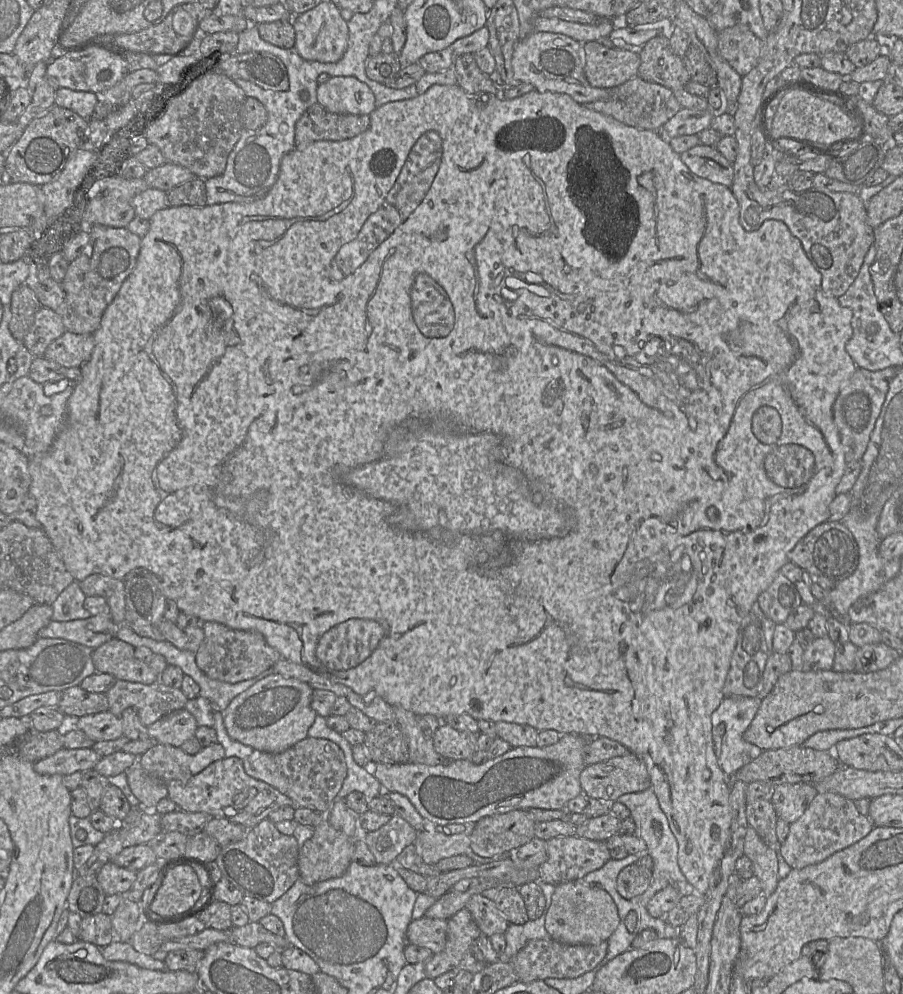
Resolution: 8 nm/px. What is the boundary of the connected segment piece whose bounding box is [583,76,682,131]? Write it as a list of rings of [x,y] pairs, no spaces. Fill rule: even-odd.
[[[635,76],[623,84],[610,88],[611,95],[606,100],[583,104],[586,108],[611,116],[629,126],[657,131],[682,107],[673,91],[656,83],[644,81]]]

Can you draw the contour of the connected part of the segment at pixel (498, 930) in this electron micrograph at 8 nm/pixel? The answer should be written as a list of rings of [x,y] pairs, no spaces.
[[[473,895],[466,907],[477,927],[488,937],[494,934],[505,934],[510,925],[496,908],[495,903],[483,895]]]

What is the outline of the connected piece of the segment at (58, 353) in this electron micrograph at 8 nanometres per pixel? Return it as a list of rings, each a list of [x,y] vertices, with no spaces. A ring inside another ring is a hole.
[[[65,331],[47,347],[44,357],[64,367],[81,367],[94,348],[93,334],[75,334]]]

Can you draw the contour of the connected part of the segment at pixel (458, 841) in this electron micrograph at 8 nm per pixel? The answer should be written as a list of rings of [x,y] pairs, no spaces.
[[[438,830],[421,831],[418,832],[414,845],[424,862],[436,865],[441,859],[470,852],[470,830],[454,835],[445,835]]]

